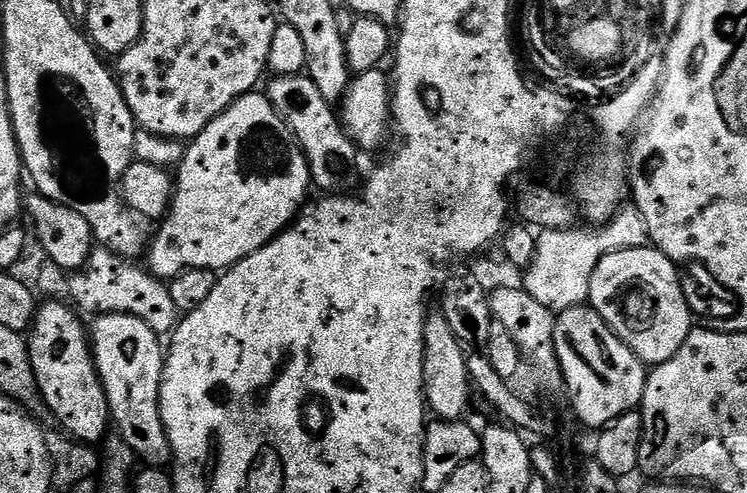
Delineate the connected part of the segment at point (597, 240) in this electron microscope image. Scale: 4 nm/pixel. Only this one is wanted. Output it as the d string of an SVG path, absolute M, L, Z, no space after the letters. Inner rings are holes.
M633 204L621 205L620 211L606 225L592 231L596 232L586 232L582 228L566 231L546 228L537 235L535 258L523 275L522 287L555 314L579 308L589 301L590 281L598 262L606 254L645 248L651 243L646 220Z

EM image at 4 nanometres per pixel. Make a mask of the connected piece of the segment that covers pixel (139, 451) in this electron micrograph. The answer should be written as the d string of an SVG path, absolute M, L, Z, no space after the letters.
M110 313L108 315L97 315L94 322L96 325L91 325L90 328L90 340L94 345L94 355L96 358L96 369L100 371L100 380L104 384L104 393L108 399L108 410L111 416L111 419L114 421L115 427L116 424L120 427L122 433L122 438L124 442L132 449L133 453L137 457L140 456L145 461L145 465L151 466L153 468L164 468L165 466L171 465L172 463L172 447L170 446L170 438L166 434L166 426L162 422L162 414L160 413L160 387L162 386L162 378L164 377L164 357L166 355L166 348L162 342L161 337L156 334L154 330L142 321L141 318L132 317L130 314L126 313Z

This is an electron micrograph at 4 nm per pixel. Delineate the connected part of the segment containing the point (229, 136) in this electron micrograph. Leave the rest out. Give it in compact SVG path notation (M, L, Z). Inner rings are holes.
M253 90L247 92L242 98L238 98L221 116L214 118L214 122L210 122L210 126L206 126L206 130L202 130L202 134L198 134L187 145L184 161L179 164L178 171L174 176L172 207L168 209L168 215L157 227L161 228L157 230L156 237L153 240L151 237L150 247L146 252L146 261L148 260L146 264L153 276L160 277L163 281L168 282L178 273L185 272L187 268L230 269L242 258L254 254L262 246L269 244L275 236L285 231L288 225L299 217L305 207L306 201L309 199L309 197L307 198L308 187L313 187L314 184L314 172L310 167L310 161L304 157L304 151L300 149L300 143L296 141L296 135L289 128L288 123L280 117L278 110L268 101L267 95L260 93L259 96L258 93L259 91Z

